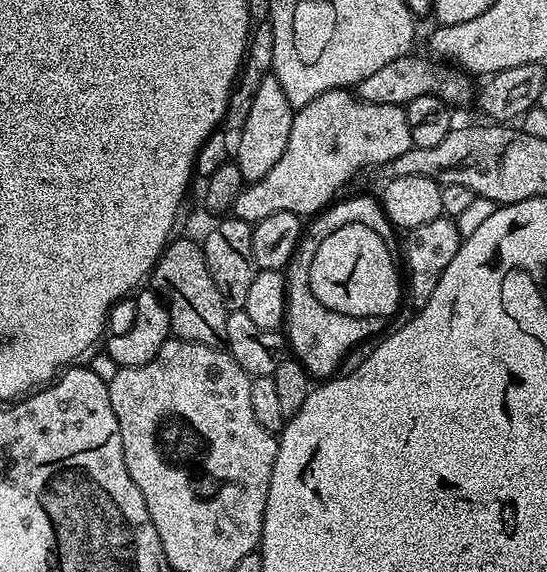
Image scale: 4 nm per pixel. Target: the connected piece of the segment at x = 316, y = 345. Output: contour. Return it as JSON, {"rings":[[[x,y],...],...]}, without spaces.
{"rings":[[[355,196],[352,200],[342,200],[332,203],[326,211],[316,215],[306,225],[299,248],[295,251],[295,256],[285,272],[287,278],[287,315],[285,317],[287,343],[294,359],[298,360],[315,378],[334,377],[347,352],[356,348],[361,341],[372,339],[376,334],[384,331],[379,320],[347,320],[347,316],[335,316],[335,312],[327,312],[327,308],[319,308],[319,304],[311,300],[311,292],[307,292],[307,264],[311,264],[311,256],[315,256],[315,248],[319,248],[319,240],[323,240],[323,236],[327,236],[331,228],[339,228],[339,224],[347,224],[347,220],[367,220],[367,224],[375,228],[375,232],[383,232],[384,242],[397,240],[396,229],[385,219],[383,205],[378,199],[370,200],[367,196]]]}

